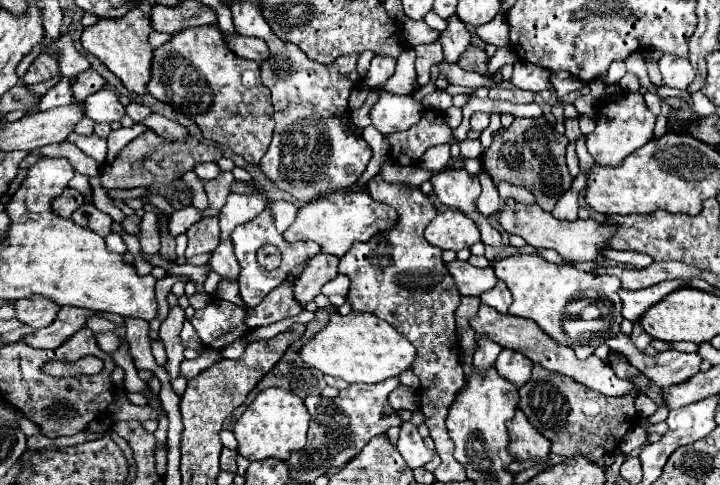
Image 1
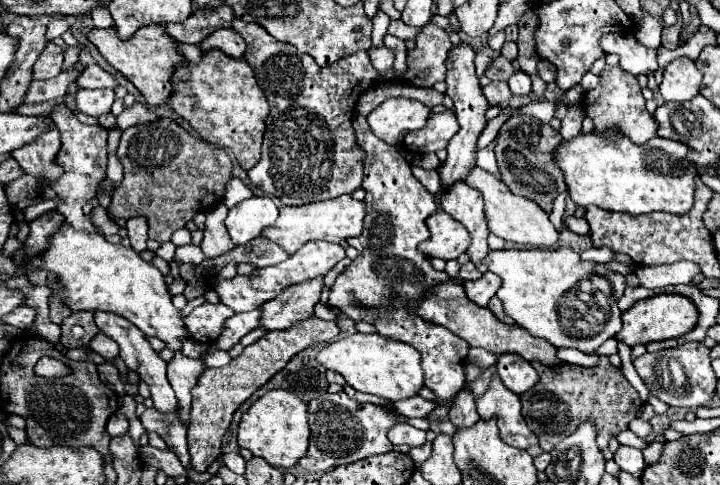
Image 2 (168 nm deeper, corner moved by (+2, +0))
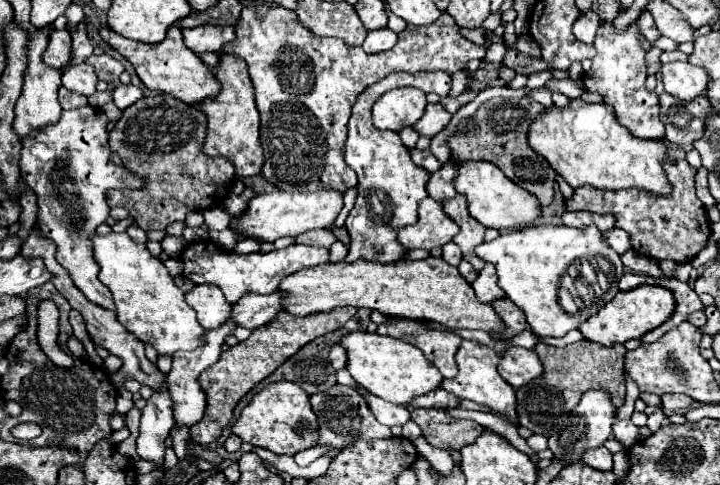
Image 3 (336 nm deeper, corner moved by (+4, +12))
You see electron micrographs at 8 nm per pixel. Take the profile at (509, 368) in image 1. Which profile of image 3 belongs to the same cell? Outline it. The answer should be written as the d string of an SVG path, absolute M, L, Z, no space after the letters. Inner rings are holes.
M512 346L502 354L498 370L500 370L500 376L512 388L520 388L520 386L528 384L530 380L538 378L544 368L534 350Z

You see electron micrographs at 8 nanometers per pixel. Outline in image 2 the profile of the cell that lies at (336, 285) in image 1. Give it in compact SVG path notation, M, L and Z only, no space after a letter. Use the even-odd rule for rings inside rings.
M338 196L326 202L312 202L304 206L284 206L280 208L280 216L274 226L266 228L262 234L276 242L280 248L284 248L288 254L294 254L304 242L308 240L326 240L340 244L342 240L354 238L362 234L366 216L366 204L364 200L356 200L352 196Z

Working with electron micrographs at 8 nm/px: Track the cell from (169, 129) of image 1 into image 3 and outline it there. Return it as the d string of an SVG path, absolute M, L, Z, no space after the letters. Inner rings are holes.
M120 84L120 86L114 90L114 94L112 94L112 102L114 102L120 110L124 110L124 108L128 108L130 104L134 104L136 100L140 100L142 96L144 96L144 94L142 94L140 88L136 88L136 86L132 86L132 84L128 84L128 86Z

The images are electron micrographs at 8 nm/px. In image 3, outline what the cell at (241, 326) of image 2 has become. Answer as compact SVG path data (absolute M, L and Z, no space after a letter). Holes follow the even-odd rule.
M228 320L226 324L222 324L220 328L216 330L208 330L206 332L206 344L202 348L196 348L192 352L178 352L178 356L174 356L174 362L172 362L172 370L170 374L166 376L166 382L168 382L168 390L170 390L170 398L172 398L172 410L174 410L174 428L180 428L180 426L194 426L198 424L202 418L204 418L204 410L206 410L206 394L198 382L200 374L210 366L214 364L218 358L220 358L220 346L224 344L224 338L228 334L232 334L236 328L236 324L232 320Z

